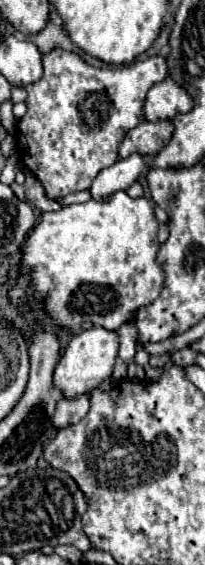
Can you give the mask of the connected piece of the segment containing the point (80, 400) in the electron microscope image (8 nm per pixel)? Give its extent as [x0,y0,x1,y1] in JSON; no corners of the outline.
[54,393,90,429]

